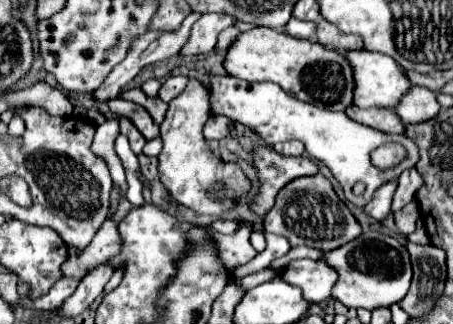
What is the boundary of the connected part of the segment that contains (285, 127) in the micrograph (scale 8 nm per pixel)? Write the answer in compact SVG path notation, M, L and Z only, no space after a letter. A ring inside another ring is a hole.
M209 75L207 91L209 91L209 103L211 103L213 115L223 115L249 127L263 143L275 145L279 141L289 141L289 139L297 139L305 143L307 153L331 169L333 177L343 185L345 197L357 207L365 207L379 185L399 177L403 169L413 167L419 159L417 145L413 145L413 141L409 141L407 137L385 135L377 129L351 121L349 117L345 117L345 113L335 113L335 111L319 109L315 105L297 101L293 95L287 95L279 85L273 85L273 83L249 83L231 75ZM389 141L403 145L407 155L399 165L381 171L371 163L371 153ZM359 181L365 183L363 195L353 193L353 185Z

